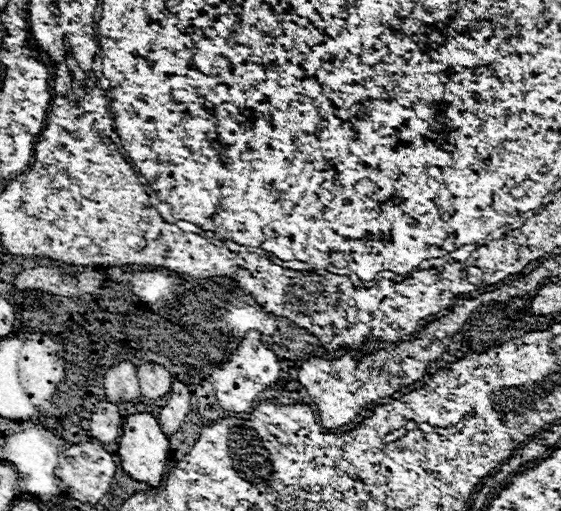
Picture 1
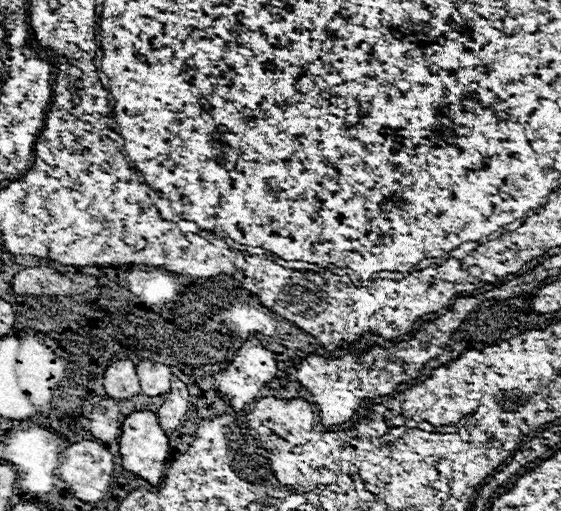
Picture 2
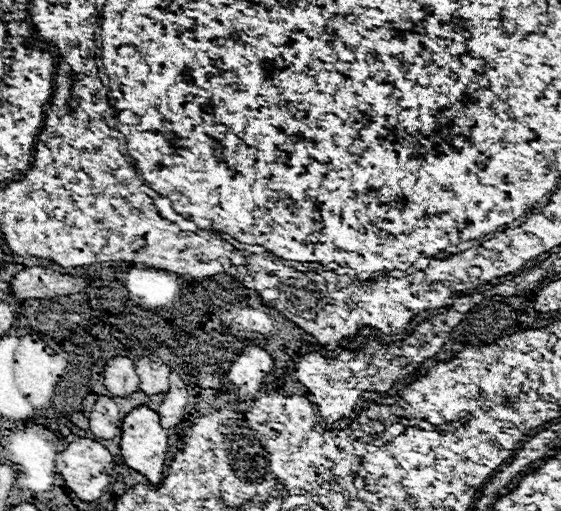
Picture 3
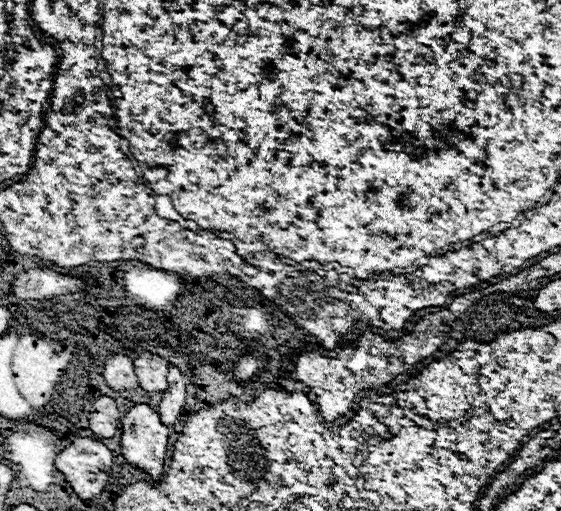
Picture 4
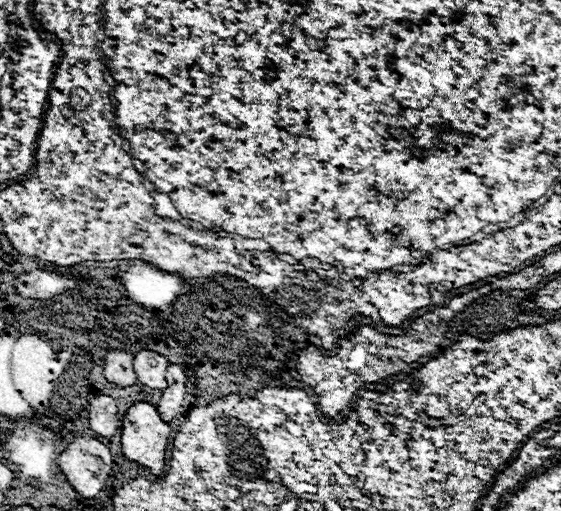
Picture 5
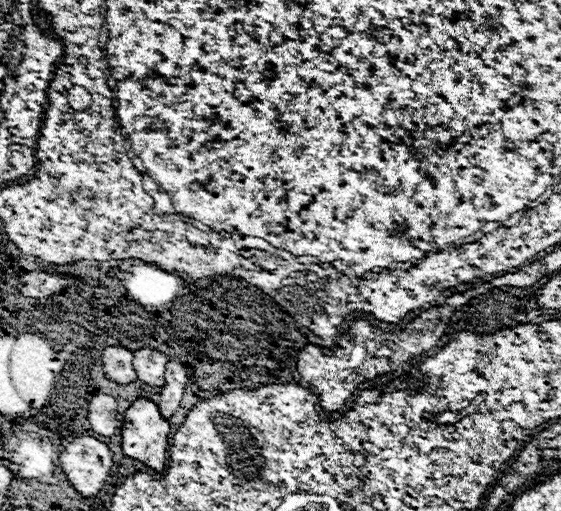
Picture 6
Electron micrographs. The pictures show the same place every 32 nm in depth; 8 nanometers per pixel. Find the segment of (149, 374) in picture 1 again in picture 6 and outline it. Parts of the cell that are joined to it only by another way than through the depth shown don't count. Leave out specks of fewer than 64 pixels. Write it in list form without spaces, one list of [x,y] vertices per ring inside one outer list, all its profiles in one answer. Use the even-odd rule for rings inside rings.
[[[140,348],[134,352],[134,370],[138,374],[138,380],[152,386],[162,388],[166,384],[164,372],[166,372],[168,358],[152,348]]]

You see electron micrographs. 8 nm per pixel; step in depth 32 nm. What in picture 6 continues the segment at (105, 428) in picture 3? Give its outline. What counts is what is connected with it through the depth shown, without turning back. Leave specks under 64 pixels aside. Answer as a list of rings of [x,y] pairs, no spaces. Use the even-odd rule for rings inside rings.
[[[96,394],[88,408],[90,428],[102,436],[114,436],[122,428],[122,416],[116,410],[116,400],[108,394]]]

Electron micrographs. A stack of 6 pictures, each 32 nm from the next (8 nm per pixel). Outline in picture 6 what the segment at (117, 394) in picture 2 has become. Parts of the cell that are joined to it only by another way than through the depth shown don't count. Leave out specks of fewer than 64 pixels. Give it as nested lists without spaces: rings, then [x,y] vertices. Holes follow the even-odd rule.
[[[108,346],[102,354],[102,368],[108,380],[118,384],[130,384],[136,380],[136,372],[132,368],[132,352],[120,346]]]

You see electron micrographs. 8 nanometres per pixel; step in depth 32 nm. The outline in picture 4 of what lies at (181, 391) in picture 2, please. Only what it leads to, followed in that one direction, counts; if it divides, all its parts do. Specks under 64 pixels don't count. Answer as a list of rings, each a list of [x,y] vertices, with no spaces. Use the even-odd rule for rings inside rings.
[[[170,366],[168,370],[168,382],[170,388],[164,392],[164,400],[160,402],[158,414],[162,424],[170,428],[180,418],[182,408],[186,404],[186,384],[184,384],[184,376],[174,366]]]

